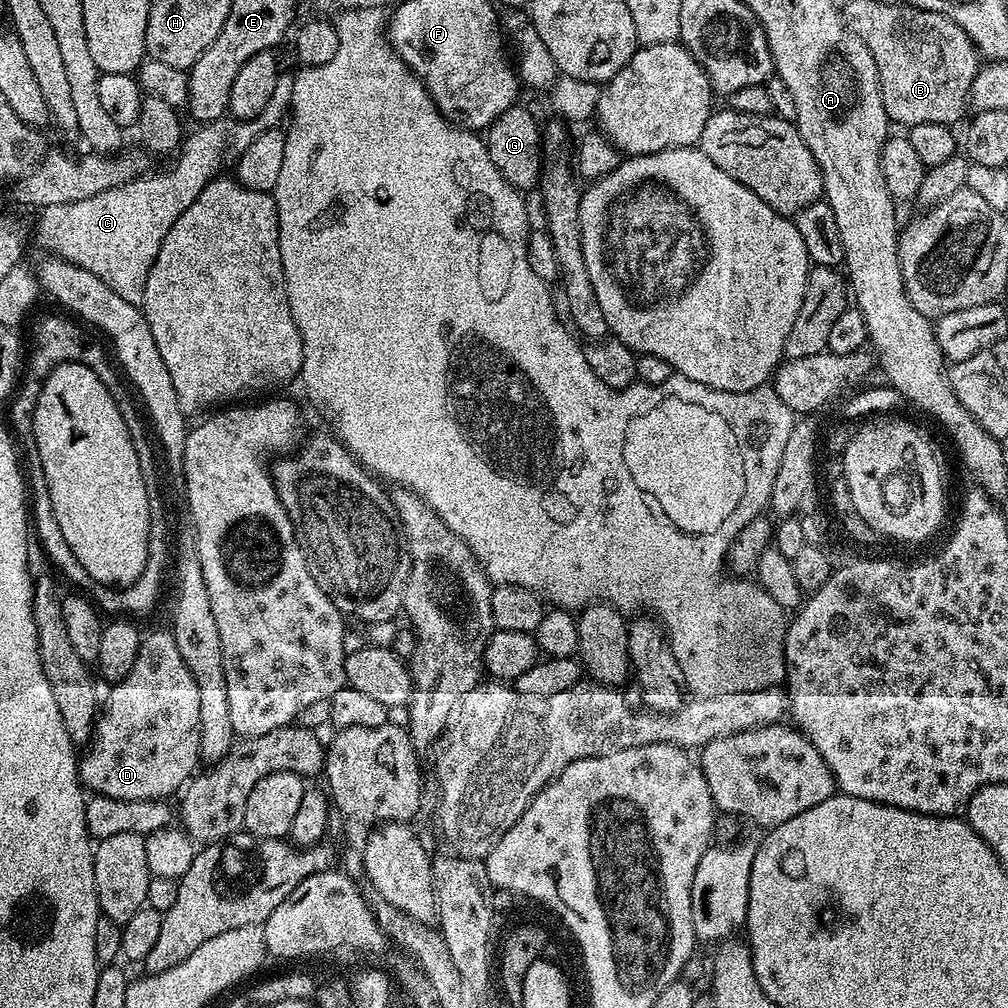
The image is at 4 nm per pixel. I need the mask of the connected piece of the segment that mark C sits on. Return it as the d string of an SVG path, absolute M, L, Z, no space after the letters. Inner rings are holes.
M291 73L280 74L266 119L264 116L253 120L225 118L201 123L197 127L200 129L181 143L175 157L176 168L153 171L129 184L94 194L94 198L82 198L82 202L66 202L43 209L36 224L36 236L45 248L43 251L74 262L90 270L90 274L98 274L114 294L126 298L131 304L143 305L150 266L154 266L154 258L158 258L158 250L166 234L170 234L170 226L182 218L186 206L206 190L208 183L221 175L223 168L220 167L227 152L232 158L240 156L258 134L268 127L279 127L287 119L292 105L293 80Z

